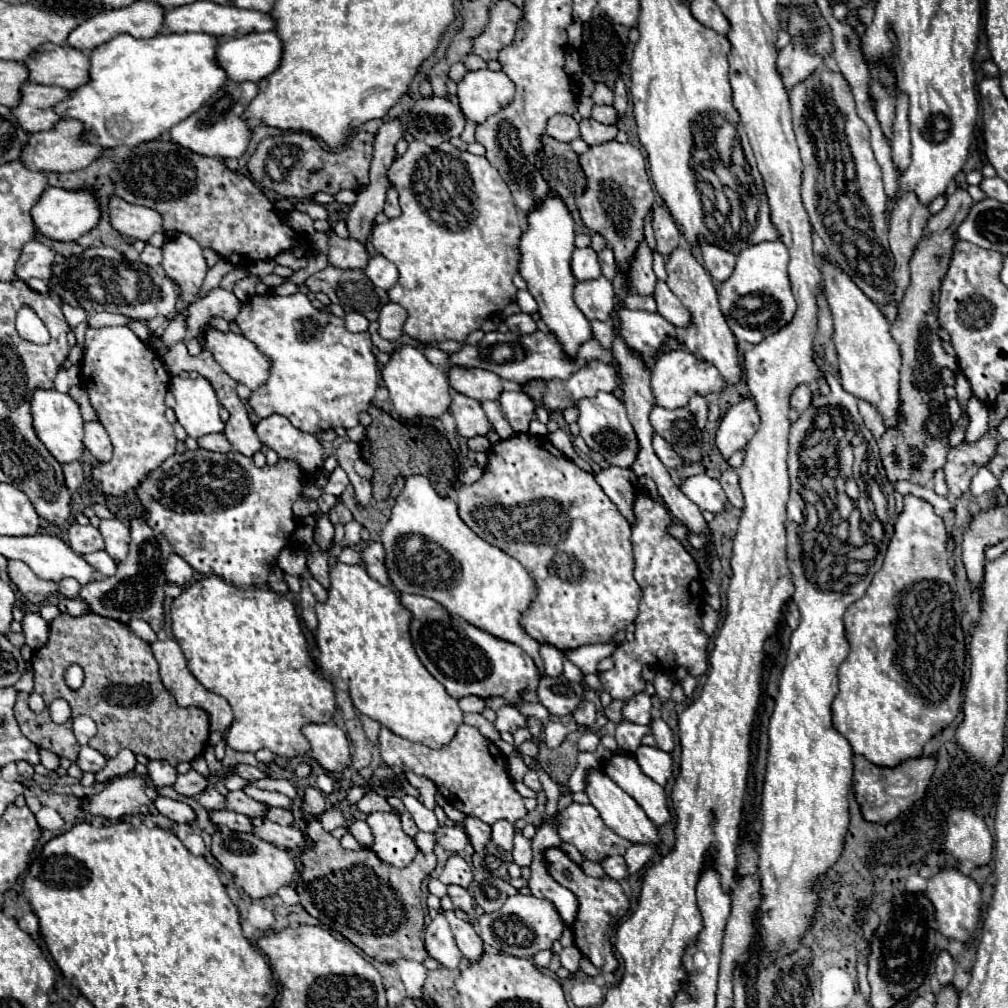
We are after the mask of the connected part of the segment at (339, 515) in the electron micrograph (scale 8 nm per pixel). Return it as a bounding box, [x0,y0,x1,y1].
[328,504,352,526]

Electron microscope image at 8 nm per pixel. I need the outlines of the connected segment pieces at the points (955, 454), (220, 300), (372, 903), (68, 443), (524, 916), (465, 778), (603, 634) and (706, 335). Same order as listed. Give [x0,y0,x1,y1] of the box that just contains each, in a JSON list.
[[944,428,998,498],[186,288,240,338],[294,786,436,962],[32,388,84,462],[478,894,564,958],[380,724,528,824],[458,434,642,652],[666,248,740,384]]

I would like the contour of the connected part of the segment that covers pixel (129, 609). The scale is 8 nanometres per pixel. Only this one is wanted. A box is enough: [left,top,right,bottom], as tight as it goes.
[80,512,172,632]

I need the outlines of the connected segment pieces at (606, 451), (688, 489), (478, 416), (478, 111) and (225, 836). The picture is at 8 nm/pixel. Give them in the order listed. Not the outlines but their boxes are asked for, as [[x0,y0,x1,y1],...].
[[578,392,638,468],[680,476,728,514],[450,394,490,438],[456,70,514,124],[210,830,296,898]]

